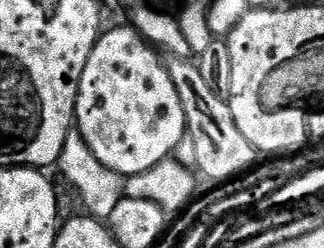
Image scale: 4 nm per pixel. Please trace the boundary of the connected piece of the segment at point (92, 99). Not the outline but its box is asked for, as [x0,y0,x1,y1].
[75,26,187,177]

